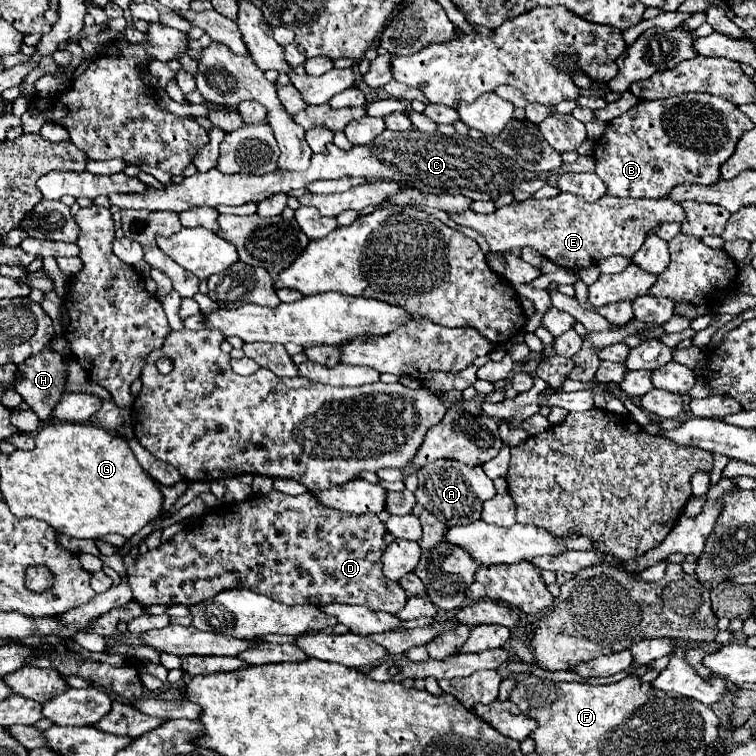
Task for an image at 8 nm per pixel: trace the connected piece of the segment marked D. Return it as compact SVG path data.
M271 491L269 495L259 495L259 497L251 497L243 503L225 503L219 507L211 507L207 509L201 517L197 517L193 523L189 523L187 527L183 527L179 533L173 535L173 539L161 547L157 547L155 551L145 551L143 555L139 555L135 559L135 567L127 569L127 577L129 577L129 587L133 591L133 599L141 605L189 605L195 601L203 601L203 597L215 597L215 593L229 589L229 587L245 587L251 589L255 593L263 593L275 601L287 603L287 605L295 605L295 603L349 603L349 605L367 605L369 609L379 609L379 611L387 611L387 613L395 613L399 609L403 609L403 589L399 583L395 581L387 581L383 577L383 571L379 569L379 553L383 553L383 547L387 547L387 543L383 541L385 535L385 525L377 519L377 515L373 513L363 513L363 515L349 515L349 513L331 513L331 509L321 509L321 505L311 499L311 493L303 493L297 497L285 495L281 491Z

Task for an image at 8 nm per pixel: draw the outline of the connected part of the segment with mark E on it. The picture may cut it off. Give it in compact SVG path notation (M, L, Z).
M559 193L551 199L529 197L525 201L501 207L491 215L463 211L449 213L449 217L457 225L479 231L487 239L491 251L533 247L545 259L561 267L583 269L597 265L601 259L611 255L633 257L633 253L643 245L645 237L651 231L655 231L661 223L681 223L685 219L685 211L679 203L673 203L669 199L621 199L605 195L595 203L587 203L577 195Z

